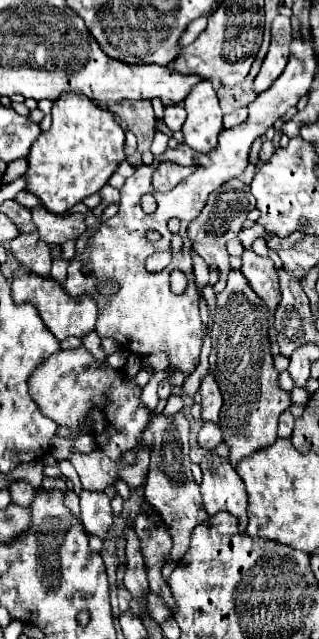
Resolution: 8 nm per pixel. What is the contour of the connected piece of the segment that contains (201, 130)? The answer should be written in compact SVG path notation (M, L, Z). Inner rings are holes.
M211 81L197 83L183 101L183 107L187 111L187 121L183 123L185 143L195 151L207 153L215 147L217 135L223 129L223 113Z

